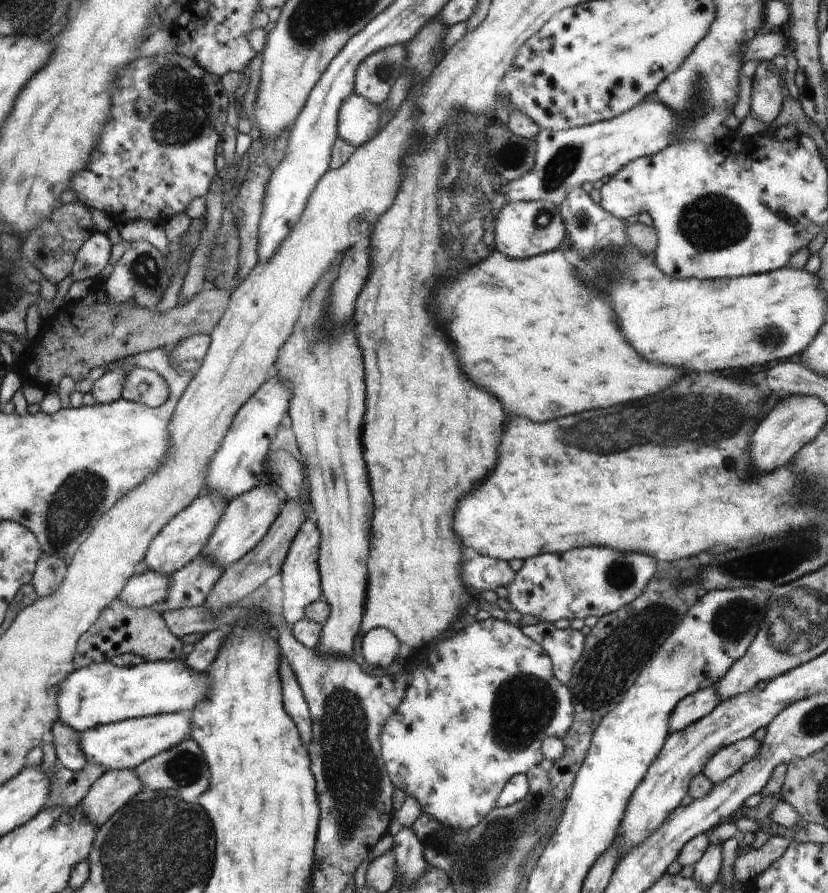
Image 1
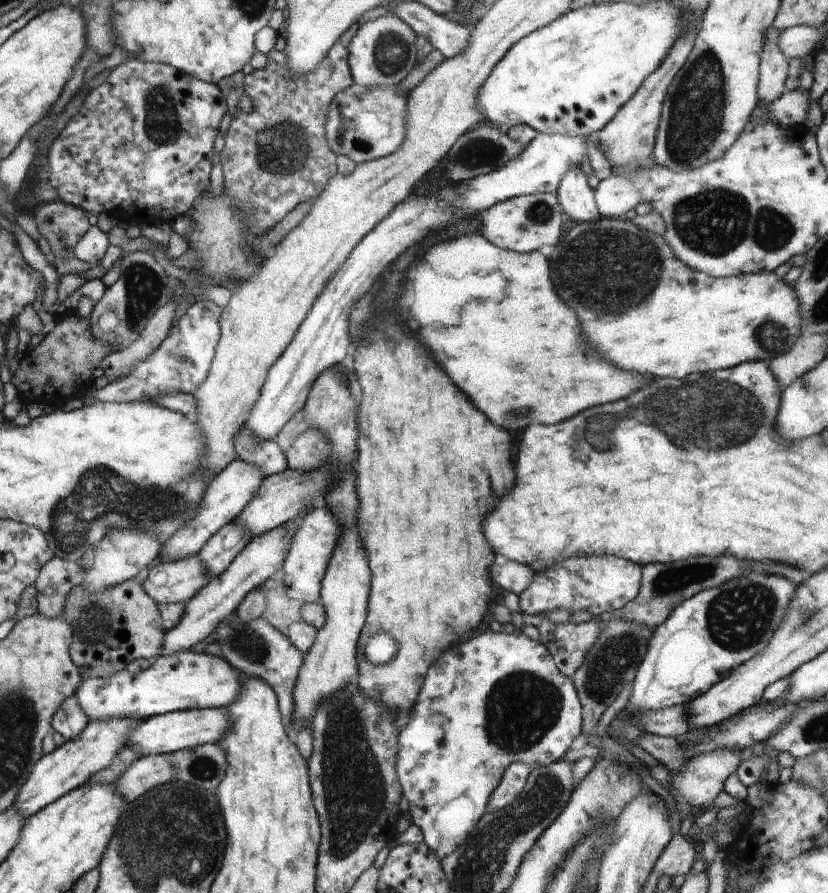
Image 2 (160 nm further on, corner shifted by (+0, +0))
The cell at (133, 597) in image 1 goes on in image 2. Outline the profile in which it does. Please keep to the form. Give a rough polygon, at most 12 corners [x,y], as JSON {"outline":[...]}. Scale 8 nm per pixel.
{"outline":[[196,555],[154,566],[140,586],[186,604],[210,580]]}

